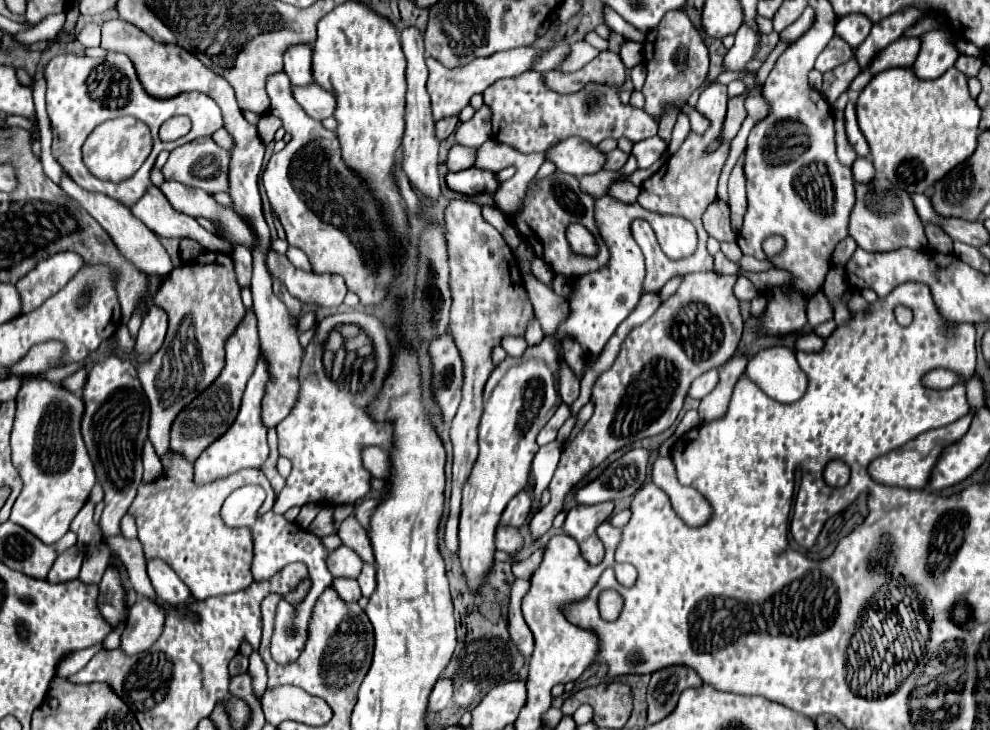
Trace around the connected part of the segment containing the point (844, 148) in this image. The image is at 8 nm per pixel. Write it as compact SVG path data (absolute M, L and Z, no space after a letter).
M834 111L834 119L836 119L836 145L838 145L838 159L842 165L848 165L852 167L852 163L856 161L856 153L852 151L852 147L848 145L846 141L846 135L844 135L844 119L842 119L842 111Z

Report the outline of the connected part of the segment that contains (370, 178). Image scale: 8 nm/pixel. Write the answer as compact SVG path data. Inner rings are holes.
M346 1L318 21L312 71L314 81L332 91L336 97L338 105L334 119L338 121L336 135L342 145L342 157L354 171L362 175L374 195L384 203L390 225L398 233L402 245L408 247L408 223L402 209L402 197L390 177L396 151L400 149L404 135L404 69L406 59L398 29L390 19L378 15L368 5Z

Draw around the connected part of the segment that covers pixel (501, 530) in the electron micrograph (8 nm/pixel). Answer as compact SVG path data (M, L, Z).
M502 525L498 527L498 531L496 531L496 547L500 551L506 551L508 555L512 555L512 553L518 553L522 549L522 545L524 545L524 539L522 539L518 529L502 527Z

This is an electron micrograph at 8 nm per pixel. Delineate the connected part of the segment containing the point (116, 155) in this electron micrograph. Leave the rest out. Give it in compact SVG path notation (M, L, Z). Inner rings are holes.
M120 117L102 123L92 131L92 135L88 135L82 147L84 163L90 169L90 173L106 181L122 181L134 175L140 169L140 165L146 161L150 151L152 151L152 137L148 127L144 127L144 123L132 117Z

